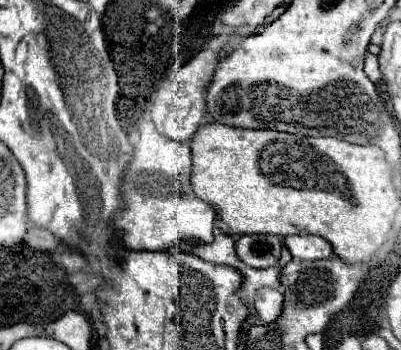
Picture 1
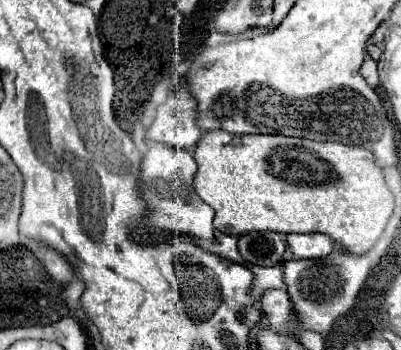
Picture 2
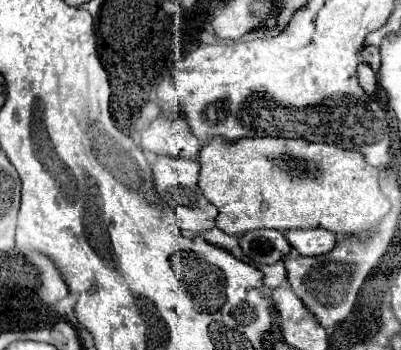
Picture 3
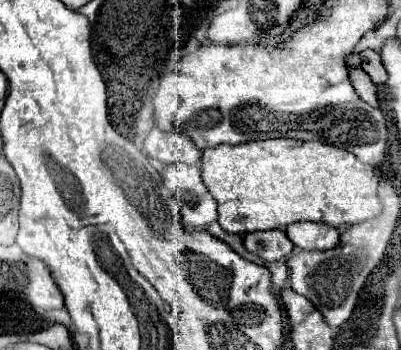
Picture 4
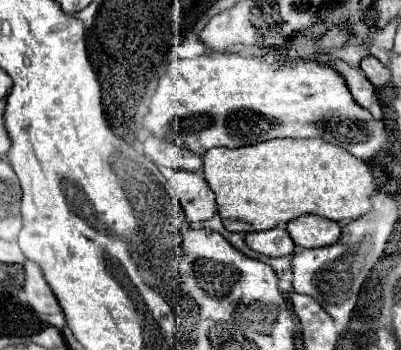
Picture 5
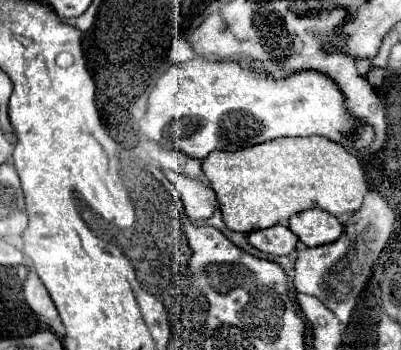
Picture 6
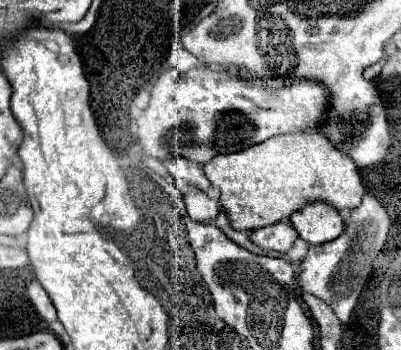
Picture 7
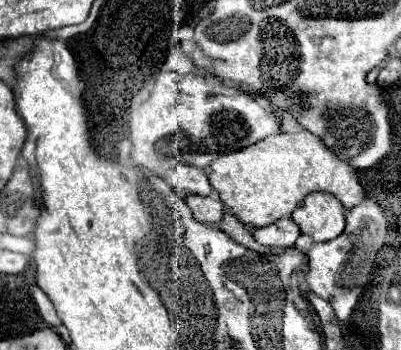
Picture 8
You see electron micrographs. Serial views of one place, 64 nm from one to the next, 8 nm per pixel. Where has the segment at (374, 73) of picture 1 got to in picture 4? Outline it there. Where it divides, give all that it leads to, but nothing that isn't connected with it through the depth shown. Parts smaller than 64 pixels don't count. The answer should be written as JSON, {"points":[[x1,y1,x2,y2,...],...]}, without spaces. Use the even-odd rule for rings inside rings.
{"points":[[354,68,350,70,350,80,352,80,352,86,356,88,356,94,370,106,378,106,378,98,376,98,376,86,372,84,370,76,362,70,362,68]]}

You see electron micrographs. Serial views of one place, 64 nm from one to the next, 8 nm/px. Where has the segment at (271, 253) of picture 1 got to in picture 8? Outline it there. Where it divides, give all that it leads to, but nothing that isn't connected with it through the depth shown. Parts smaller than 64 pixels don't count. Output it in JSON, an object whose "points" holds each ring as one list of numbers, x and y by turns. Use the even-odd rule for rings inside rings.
{"points":[[286,216,286,218,280,218,278,222,274,222,270,226,254,228,252,234,254,234,256,242,260,242,264,246,290,248,296,242,296,238,300,236,300,228,290,216]]}

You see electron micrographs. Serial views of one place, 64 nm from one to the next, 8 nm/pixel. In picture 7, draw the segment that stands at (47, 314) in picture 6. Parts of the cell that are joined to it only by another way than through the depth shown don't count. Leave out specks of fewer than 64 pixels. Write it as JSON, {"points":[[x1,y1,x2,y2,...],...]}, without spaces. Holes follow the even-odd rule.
{"points":[[34,280,34,282,30,282,26,290,28,290,30,302,34,304,36,312,38,312,46,322,54,322,54,320,56,320,56,308,54,308,54,304,50,302,50,298,48,298,46,290,44,290,36,280]]}

